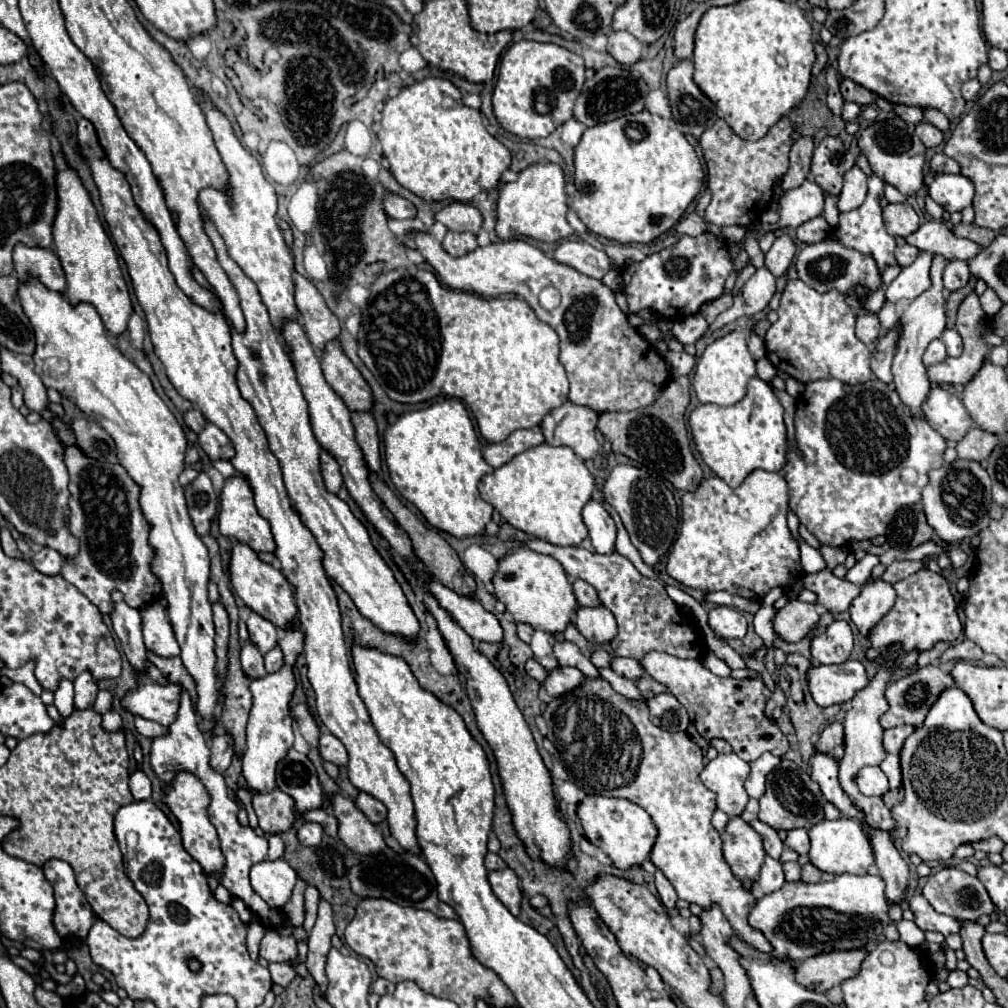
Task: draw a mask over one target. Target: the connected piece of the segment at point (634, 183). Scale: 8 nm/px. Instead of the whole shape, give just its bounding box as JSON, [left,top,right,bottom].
[571,110,705,244]

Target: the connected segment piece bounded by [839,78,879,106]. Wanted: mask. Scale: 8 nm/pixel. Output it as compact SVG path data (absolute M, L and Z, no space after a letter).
M843 78L843 80L841 80L839 88L841 88L841 94L843 94L843 98L845 98L845 100L855 102L855 104L861 104L861 106L875 104L875 100L879 98L879 96L877 96L877 94L873 94L871 90L863 88L863 86L859 86L859 84L855 84L855 82L851 82L851 80L847 80L847 78Z

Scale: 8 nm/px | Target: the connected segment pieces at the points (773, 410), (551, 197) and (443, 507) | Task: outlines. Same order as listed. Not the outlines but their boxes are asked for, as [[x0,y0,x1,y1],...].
[[689,378,787,488],[495,164,573,242],[383,398,493,538]]

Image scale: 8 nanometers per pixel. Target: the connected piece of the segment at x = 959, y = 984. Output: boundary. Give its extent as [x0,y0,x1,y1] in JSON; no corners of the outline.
[947,970,967,988]

